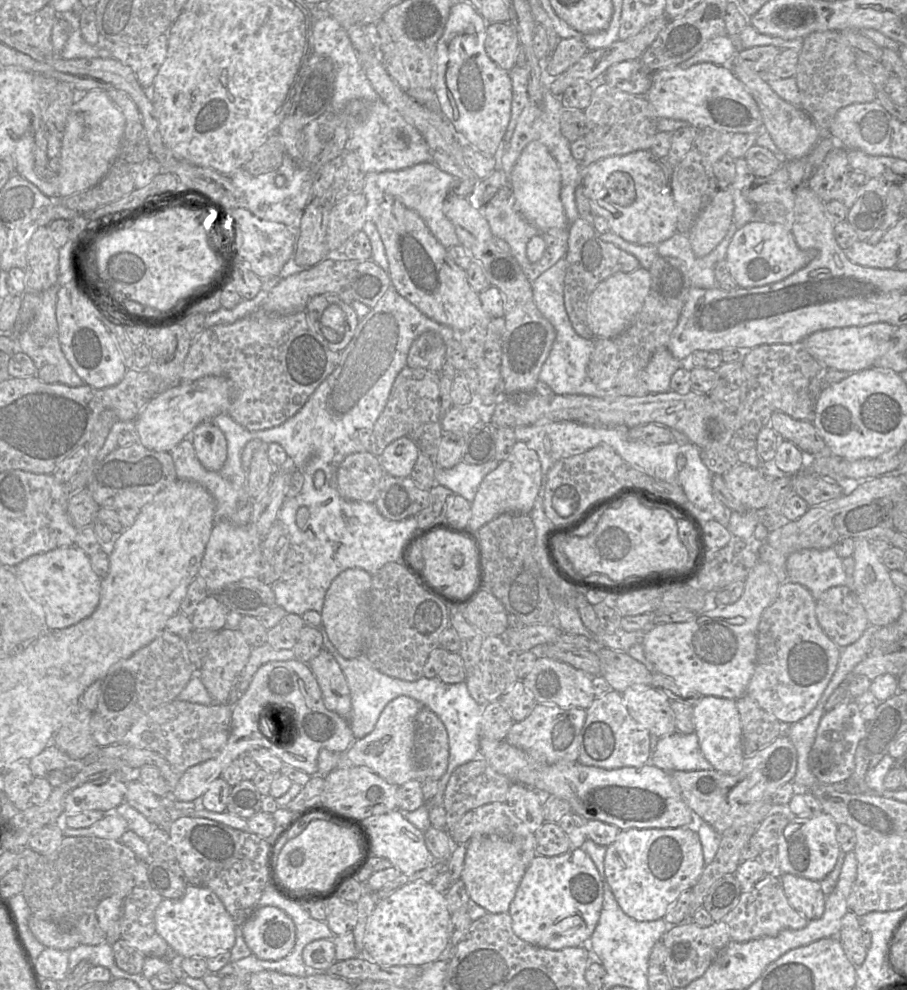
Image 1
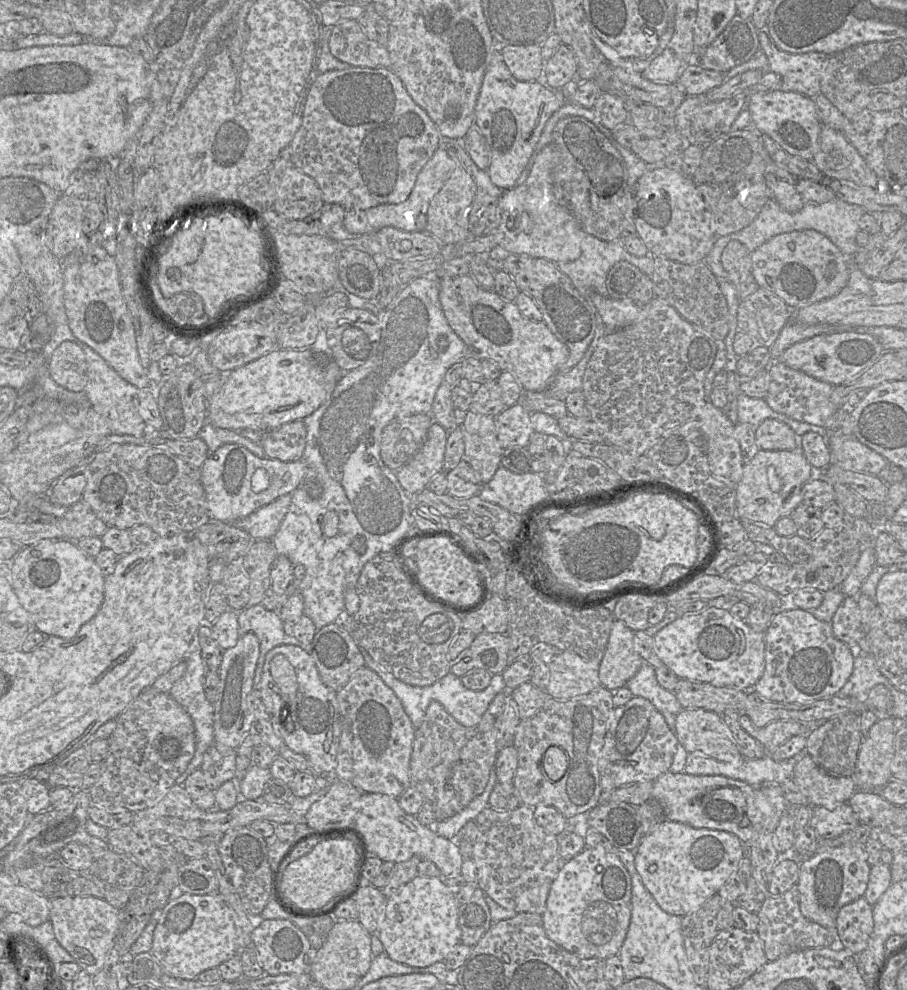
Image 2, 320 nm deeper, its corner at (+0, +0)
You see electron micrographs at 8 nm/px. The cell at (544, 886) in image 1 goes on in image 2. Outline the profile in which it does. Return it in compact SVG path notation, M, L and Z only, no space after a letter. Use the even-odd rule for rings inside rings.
M584 848L568 861L563 861L553 881L545 910L542 914L547 937L580 959L607 959L618 955L625 940L631 918L631 877L616 851L599 848Z

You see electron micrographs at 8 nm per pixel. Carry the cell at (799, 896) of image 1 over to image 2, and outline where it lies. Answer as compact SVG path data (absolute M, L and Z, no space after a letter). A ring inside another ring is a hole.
M864 897L846 904L837 915L836 930L844 948L859 955L874 930L873 906Z

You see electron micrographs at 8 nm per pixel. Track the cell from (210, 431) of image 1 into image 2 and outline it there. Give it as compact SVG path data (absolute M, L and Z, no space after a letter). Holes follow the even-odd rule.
M226 443L212 452L200 468L210 520L236 523L278 497L293 491L306 480L315 480L314 469L303 460L284 462L260 458L245 447Z

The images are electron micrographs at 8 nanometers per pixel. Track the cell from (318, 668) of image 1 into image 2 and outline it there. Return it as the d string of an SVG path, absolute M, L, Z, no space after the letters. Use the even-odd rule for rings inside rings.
M363 666L336 692L341 735L334 776L358 790L399 798L411 786L410 759L415 727L391 688L370 668Z

